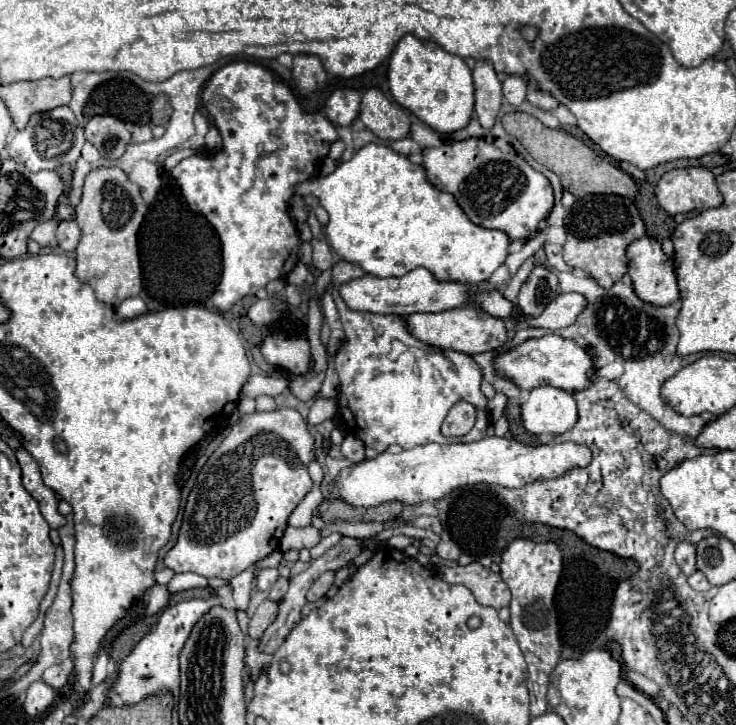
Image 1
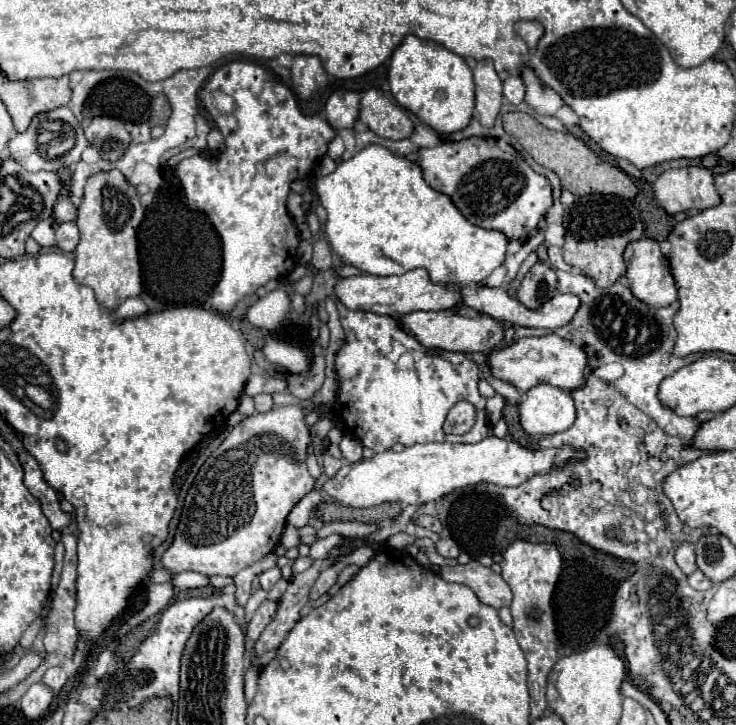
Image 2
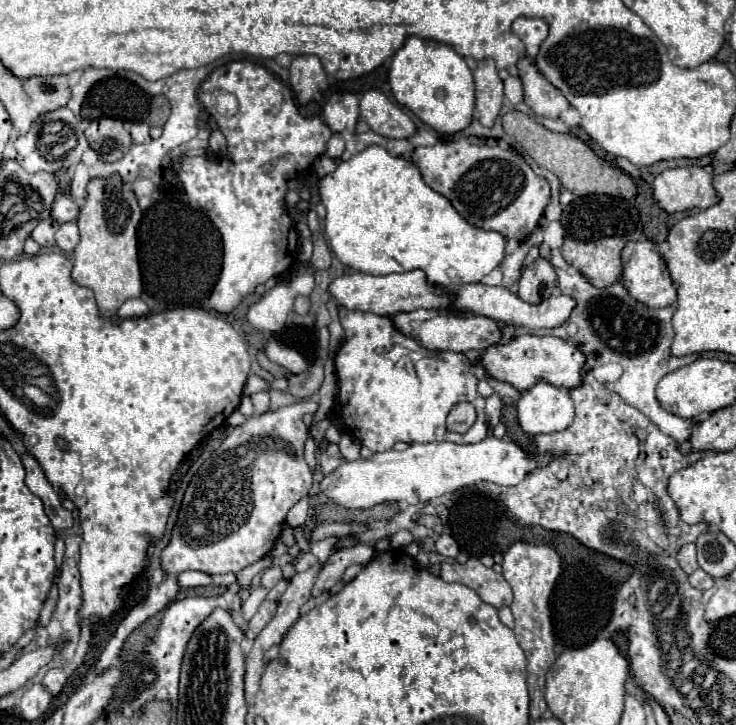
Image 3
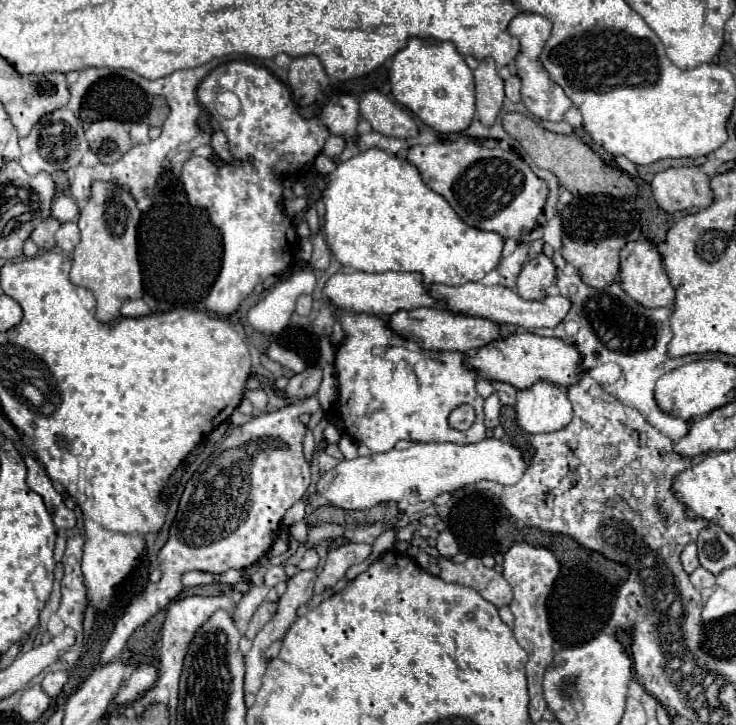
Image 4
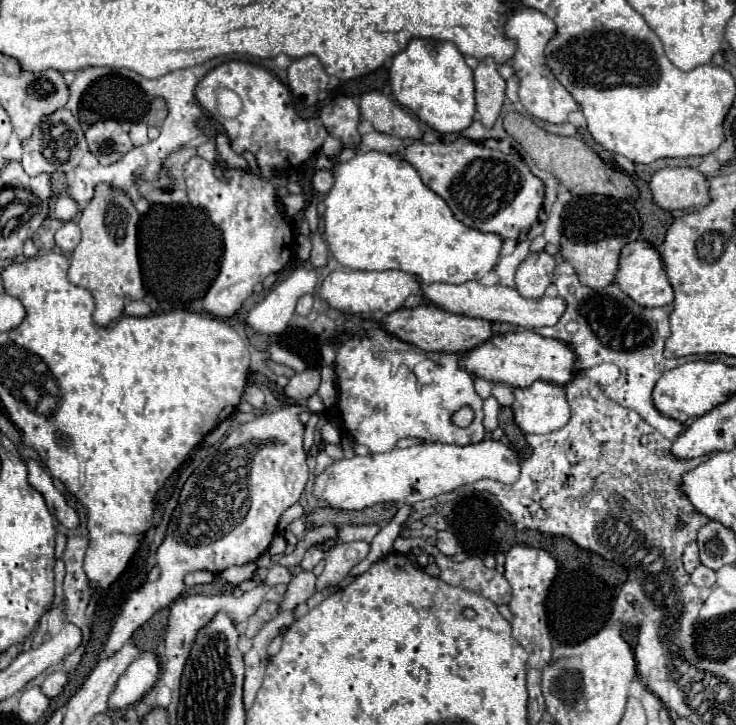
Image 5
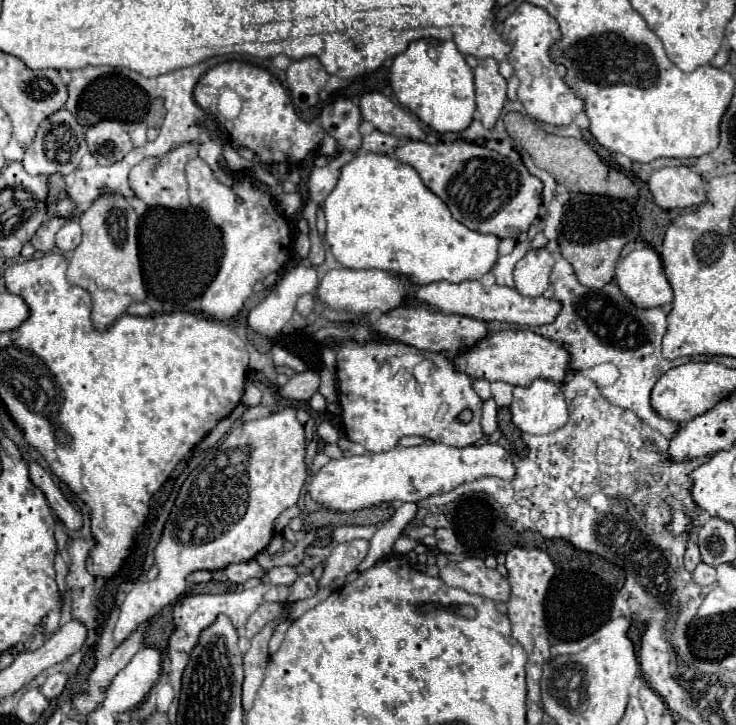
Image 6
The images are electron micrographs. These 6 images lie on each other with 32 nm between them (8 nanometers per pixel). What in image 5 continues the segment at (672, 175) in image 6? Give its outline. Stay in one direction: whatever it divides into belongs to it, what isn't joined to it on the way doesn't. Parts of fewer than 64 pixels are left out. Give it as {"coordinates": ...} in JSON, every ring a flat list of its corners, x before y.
{"coordinates":[[662,168,662,170,654,172,654,176,650,180,650,190,652,190,654,202,668,212,686,210,692,206,700,208,700,206,706,206,710,202,708,180,696,168]]}

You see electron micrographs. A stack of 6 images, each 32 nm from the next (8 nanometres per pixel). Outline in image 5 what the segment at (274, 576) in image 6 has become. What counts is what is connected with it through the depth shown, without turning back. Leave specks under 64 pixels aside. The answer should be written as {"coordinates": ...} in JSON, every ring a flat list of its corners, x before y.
{"coordinates":[[274,564,274,566,268,570,266,584,268,584,268,586,276,586,276,584,288,584,292,578,294,578,294,574,292,574,288,568]]}

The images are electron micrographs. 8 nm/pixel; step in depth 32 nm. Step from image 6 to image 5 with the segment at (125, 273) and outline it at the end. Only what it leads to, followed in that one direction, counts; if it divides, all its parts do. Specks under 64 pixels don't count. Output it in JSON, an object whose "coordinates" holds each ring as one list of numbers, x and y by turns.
{"coordinates":[[106,184,96,188,96,196,84,208,78,226,82,230,82,240,72,252,68,280,92,292,96,308,94,322,98,326,108,326,118,316,124,314,124,306,132,300,142,300,146,290,138,262,138,212,130,198,122,190,114,190]]}

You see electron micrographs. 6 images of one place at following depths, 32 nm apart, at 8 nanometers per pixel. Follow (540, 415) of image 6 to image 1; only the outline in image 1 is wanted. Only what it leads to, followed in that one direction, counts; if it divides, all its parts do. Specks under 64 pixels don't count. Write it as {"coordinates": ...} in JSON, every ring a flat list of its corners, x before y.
{"coordinates":[[538,386,528,392,526,402,520,406,520,416,522,416,522,426,530,434,564,434,568,432,576,420,578,420,578,408,572,392,560,390,554,386]]}

